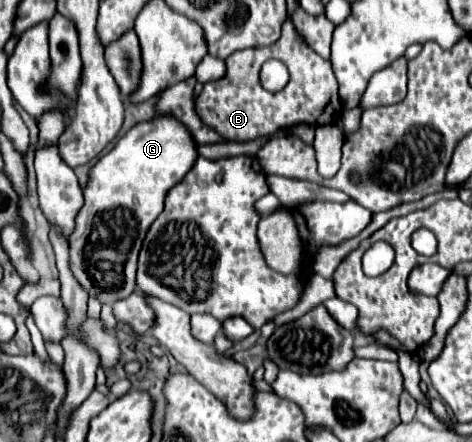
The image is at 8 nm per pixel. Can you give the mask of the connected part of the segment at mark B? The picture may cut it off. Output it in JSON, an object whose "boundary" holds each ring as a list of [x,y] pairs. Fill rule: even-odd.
{"boundary":[[[290,20],[284,22],[278,42],[266,48],[248,48],[234,52],[226,60],[226,66],[226,76],[222,80],[204,84],[202,94],[196,98],[196,112],[202,122],[214,128],[226,140],[248,142],[256,138],[270,138],[280,128],[292,128],[298,124],[324,126],[334,124],[340,116],[342,102],[330,62],[314,54],[302,42]],[[270,58],[280,60],[290,72],[290,82],[280,92],[268,92],[260,84],[260,68]]]}

